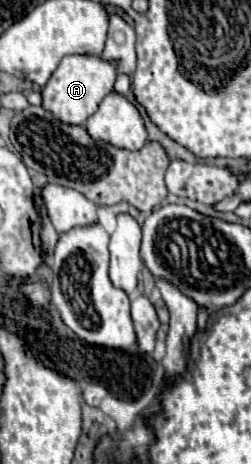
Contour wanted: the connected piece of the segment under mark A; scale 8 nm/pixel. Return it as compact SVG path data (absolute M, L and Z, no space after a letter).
M67 55L41 89L43 109L53 113L55 119L67 125L83 125L99 107L101 99L113 91L113 83L117 77L117 69L113 61L103 61L99 57L83 57L83 55Z

